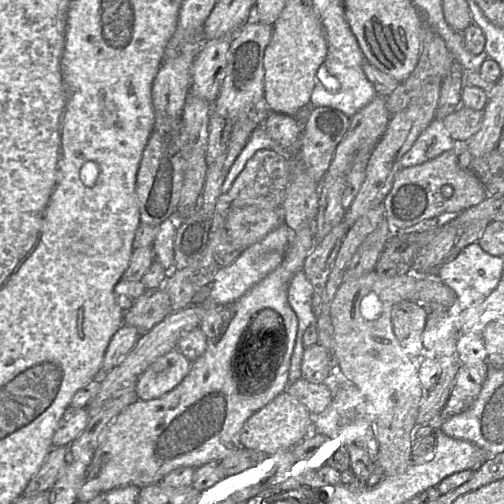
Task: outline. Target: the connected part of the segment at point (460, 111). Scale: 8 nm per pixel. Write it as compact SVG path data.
M463 104L444 119L449 136L456 142L466 142L481 129L484 111L473 110Z

